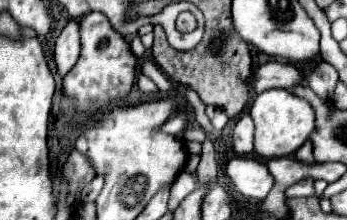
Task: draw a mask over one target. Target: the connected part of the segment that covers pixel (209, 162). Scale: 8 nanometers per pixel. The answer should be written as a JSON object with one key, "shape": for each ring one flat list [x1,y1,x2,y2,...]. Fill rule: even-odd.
{"shape":[[207,138,203,142,203,154,197,168,197,178,199,182,203,182,203,180,215,180,215,176,217,176,217,140]]}

